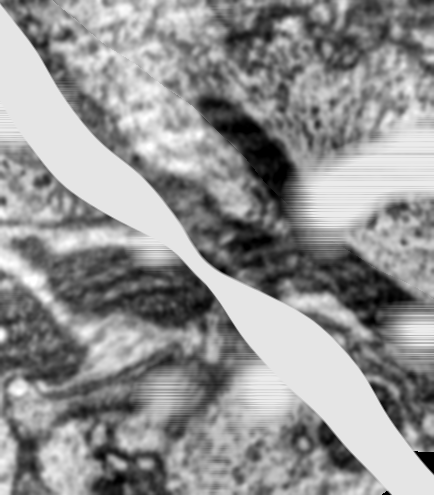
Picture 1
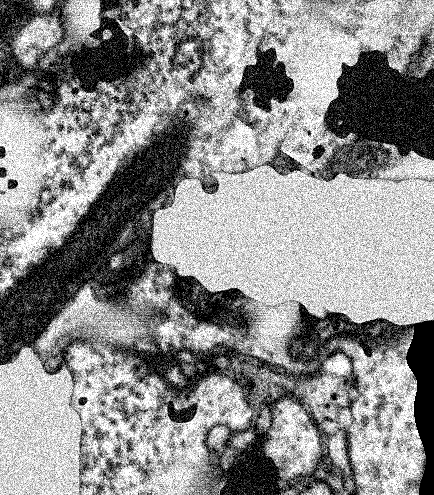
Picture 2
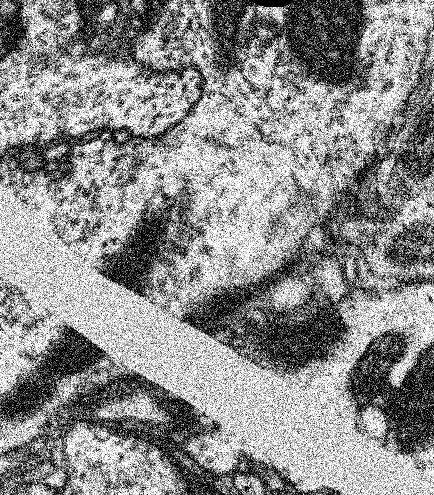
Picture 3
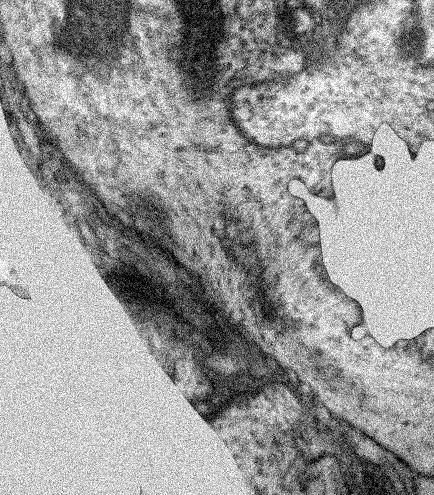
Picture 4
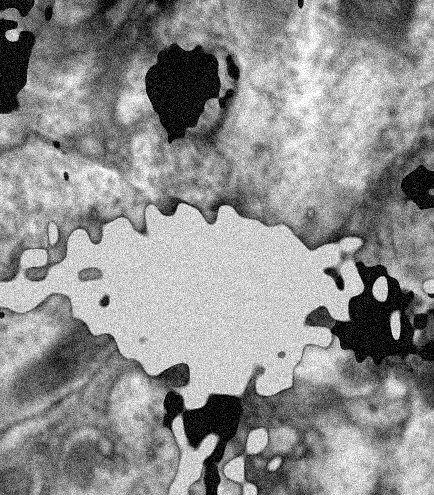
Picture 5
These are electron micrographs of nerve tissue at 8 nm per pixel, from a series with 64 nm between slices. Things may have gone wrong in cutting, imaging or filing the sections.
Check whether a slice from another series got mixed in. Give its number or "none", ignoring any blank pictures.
none

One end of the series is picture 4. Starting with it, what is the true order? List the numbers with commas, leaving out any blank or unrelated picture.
4, 3, 5, 1, 2

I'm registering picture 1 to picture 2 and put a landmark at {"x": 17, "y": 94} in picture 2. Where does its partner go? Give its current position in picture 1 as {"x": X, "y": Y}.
{"x": 360, "y": 37}

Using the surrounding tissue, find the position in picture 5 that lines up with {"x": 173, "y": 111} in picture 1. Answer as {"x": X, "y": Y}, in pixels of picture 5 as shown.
{"x": 307, "y": 175}

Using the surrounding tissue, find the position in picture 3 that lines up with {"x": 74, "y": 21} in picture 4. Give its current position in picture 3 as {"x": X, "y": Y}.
{"x": 347, "y": 51}

